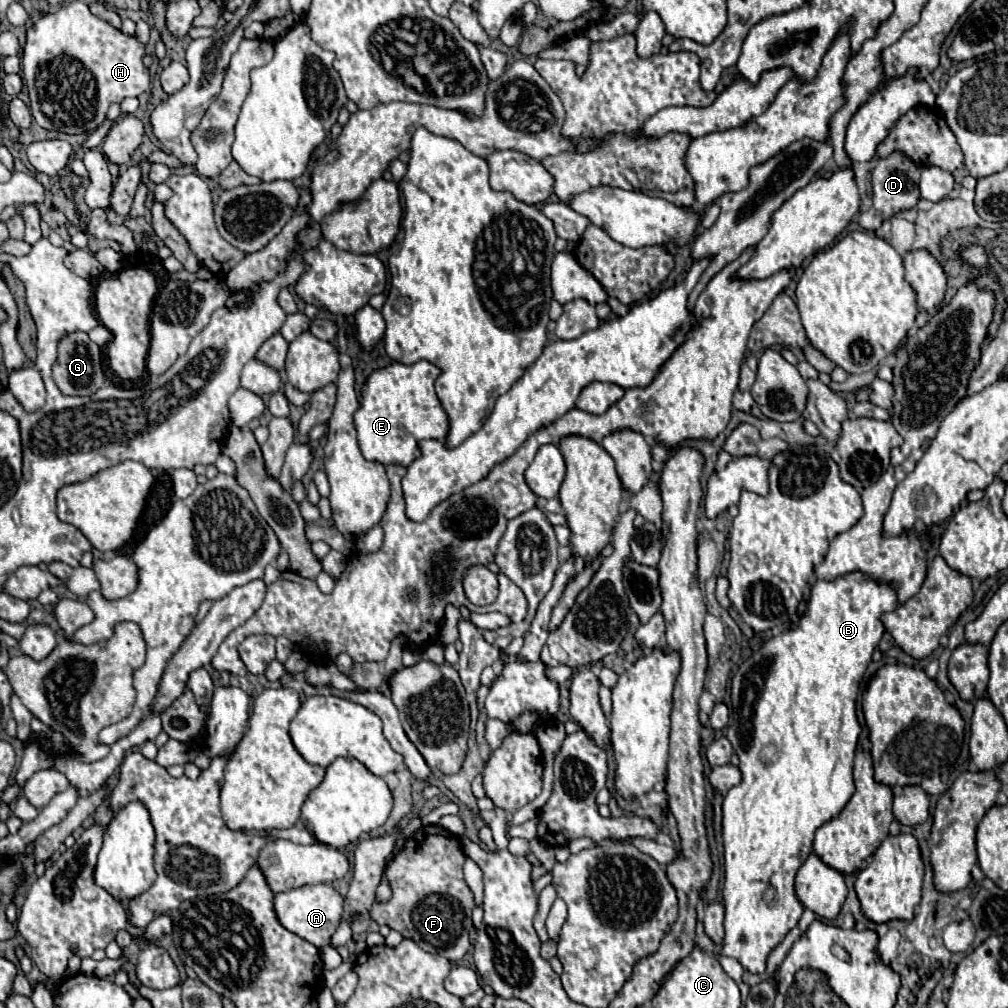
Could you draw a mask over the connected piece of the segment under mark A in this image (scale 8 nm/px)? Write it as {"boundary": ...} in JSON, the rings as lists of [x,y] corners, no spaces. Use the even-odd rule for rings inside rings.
{"boundary":[[[315,884],[315,886],[299,886],[287,892],[279,892],[273,898],[273,910],[277,914],[277,920],[281,926],[285,926],[289,932],[301,936],[303,940],[315,944],[317,948],[325,948],[337,930],[337,924],[341,922],[343,914],[343,898],[341,894],[329,886],[329,884]]]}

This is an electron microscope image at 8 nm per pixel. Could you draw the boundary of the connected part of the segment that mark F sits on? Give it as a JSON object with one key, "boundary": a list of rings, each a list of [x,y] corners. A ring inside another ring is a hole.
{"boundary":[[[423,826],[387,866],[393,896],[385,904],[375,902],[371,918],[417,942],[429,954],[441,954],[449,962],[461,960],[471,946],[471,910],[475,906],[473,892],[463,878],[463,864],[465,854],[457,836],[439,826]]]}

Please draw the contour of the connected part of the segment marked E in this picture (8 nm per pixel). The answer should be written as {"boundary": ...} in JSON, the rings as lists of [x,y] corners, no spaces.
{"boundary":[[[393,362],[385,368],[375,370],[363,382],[359,408],[355,412],[355,428],[361,452],[367,460],[381,462],[383,466],[409,466],[419,456],[419,440],[445,438],[449,422],[433,388],[437,376],[439,368],[429,362],[417,362],[411,366]]]}

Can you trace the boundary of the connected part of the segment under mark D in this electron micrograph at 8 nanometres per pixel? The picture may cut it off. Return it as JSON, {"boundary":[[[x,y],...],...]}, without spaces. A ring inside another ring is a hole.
{"boundary":[[[893,152],[889,158],[881,158],[873,170],[873,208],[867,212],[861,212],[857,218],[857,224],[873,232],[881,226],[883,220],[891,218],[895,212],[913,208],[919,200],[919,186],[917,186],[919,174],[921,174],[921,166],[909,160],[901,152]]]}

